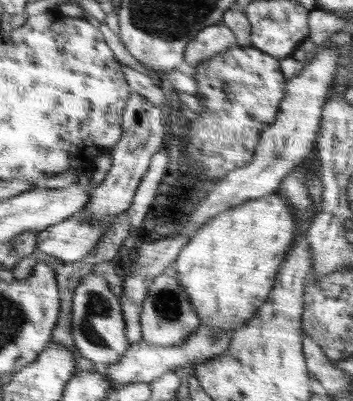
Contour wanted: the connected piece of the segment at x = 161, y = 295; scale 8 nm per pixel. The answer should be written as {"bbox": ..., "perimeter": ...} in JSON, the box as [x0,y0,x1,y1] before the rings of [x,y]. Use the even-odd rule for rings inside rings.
{"bbox":[141,275,200,346],"perimeter":[[[158,275],[149,286],[146,298],[142,302],[141,336],[142,340],[152,345],[174,346],[188,338],[200,325],[200,318],[190,305],[188,293],[183,289],[179,279]]]}

